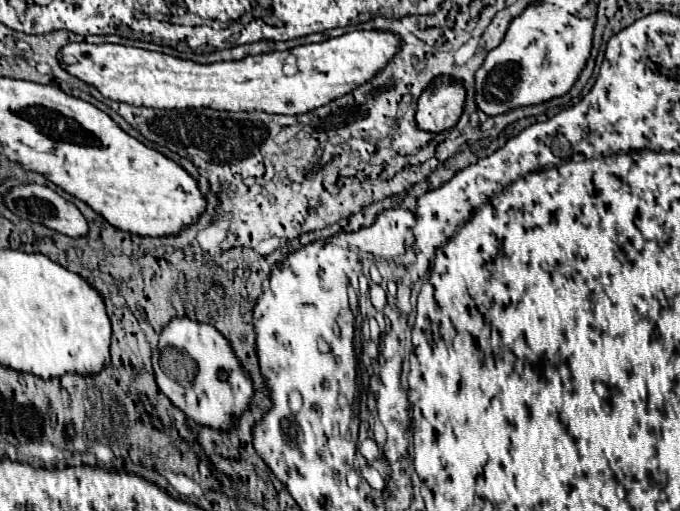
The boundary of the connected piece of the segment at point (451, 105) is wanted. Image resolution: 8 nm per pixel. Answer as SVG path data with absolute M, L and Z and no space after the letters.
M435 79L417 101L415 123L421 131L441 133L451 127L461 117L465 101L465 91L461 83L449 83L449 79Z

